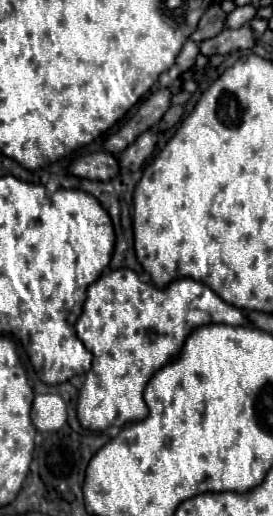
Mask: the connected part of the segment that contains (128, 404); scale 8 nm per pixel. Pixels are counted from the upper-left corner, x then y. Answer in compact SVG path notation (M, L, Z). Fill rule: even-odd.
M117 268L105 272L97 282L89 286L83 312L75 324L75 332L79 340L93 354L93 366L87 372L77 402L77 418L81 426L89 430L105 430L109 426L125 426L143 420L149 414L149 408L143 400L143 390L145 384L149 382L149 376L153 376L165 364L173 362L181 354L181 348L189 338L189 334L205 324L247 326L249 320L243 314L243 310L227 304L209 286L197 280L189 280L189 278L173 280L165 290L159 290L153 284L141 282L139 276L129 268Z

